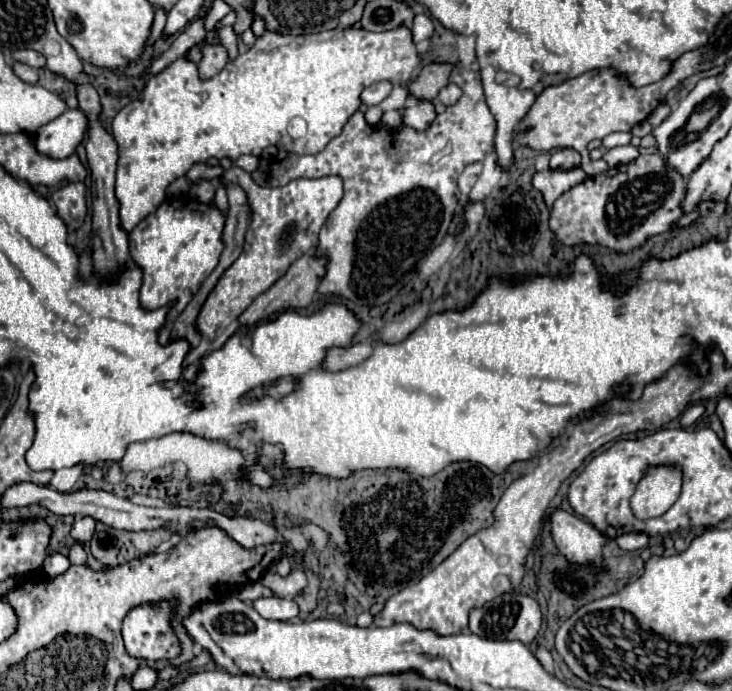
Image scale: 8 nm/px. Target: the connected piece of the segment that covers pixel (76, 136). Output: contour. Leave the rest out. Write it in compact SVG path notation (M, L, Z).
M67 109L51 123L39 127L33 133L35 147L39 153L63 159L75 153L89 127L89 117L81 109Z

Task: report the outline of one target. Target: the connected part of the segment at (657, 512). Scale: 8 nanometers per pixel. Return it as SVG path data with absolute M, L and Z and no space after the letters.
M653 467L637 485L631 497L631 509L637 519L661 517L681 493L681 475L677 467Z

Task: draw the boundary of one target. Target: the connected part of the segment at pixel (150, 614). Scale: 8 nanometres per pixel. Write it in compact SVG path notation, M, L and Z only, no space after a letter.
M173 603L155 607L143 605L127 613L123 621L123 641L131 657L137 659L173 659L179 655L179 641L169 625Z

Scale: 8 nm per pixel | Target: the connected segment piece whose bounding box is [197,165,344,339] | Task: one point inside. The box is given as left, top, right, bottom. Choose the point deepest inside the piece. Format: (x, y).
(283, 215)

